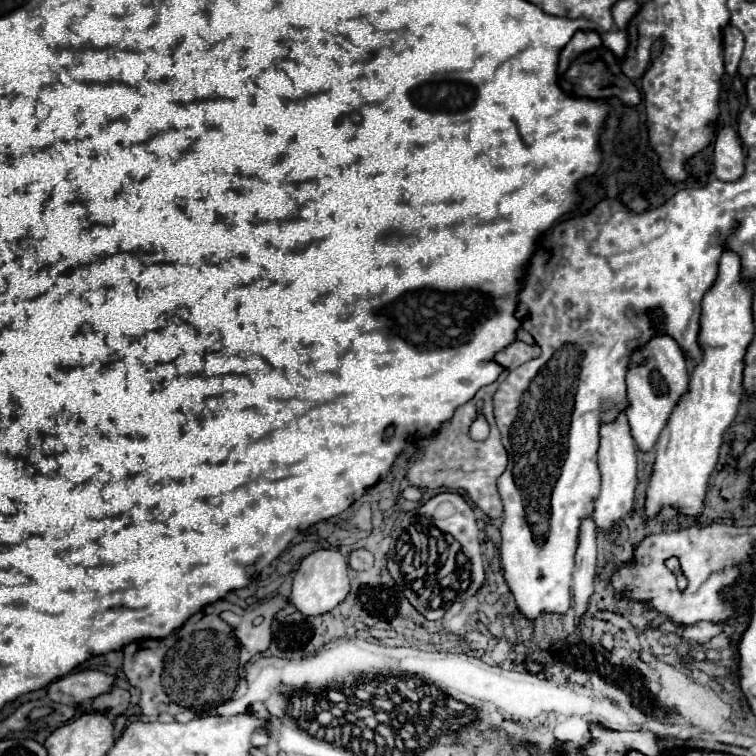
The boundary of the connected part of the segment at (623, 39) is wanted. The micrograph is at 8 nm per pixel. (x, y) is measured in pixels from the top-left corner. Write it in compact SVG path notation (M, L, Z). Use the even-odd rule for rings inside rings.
M608 30L604 34L600 34L602 38L602 44L616 56L616 58L622 58L624 52L626 52L626 46L628 46L628 36L624 30Z

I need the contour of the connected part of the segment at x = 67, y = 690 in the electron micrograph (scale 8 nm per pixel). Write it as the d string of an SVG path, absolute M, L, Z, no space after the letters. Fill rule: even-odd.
M80 670L72 672L48 686L48 696L58 704L80 704L92 700L100 694L106 694L114 688L116 676L104 674L98 670Z

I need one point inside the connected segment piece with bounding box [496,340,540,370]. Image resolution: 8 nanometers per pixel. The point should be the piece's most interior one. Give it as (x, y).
(518, 353)

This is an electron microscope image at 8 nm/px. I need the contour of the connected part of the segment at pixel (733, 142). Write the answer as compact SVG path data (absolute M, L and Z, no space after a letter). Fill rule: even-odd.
M730 126L718 130L714 140L714 176L722 182L734 182L744 174L744 150Z

